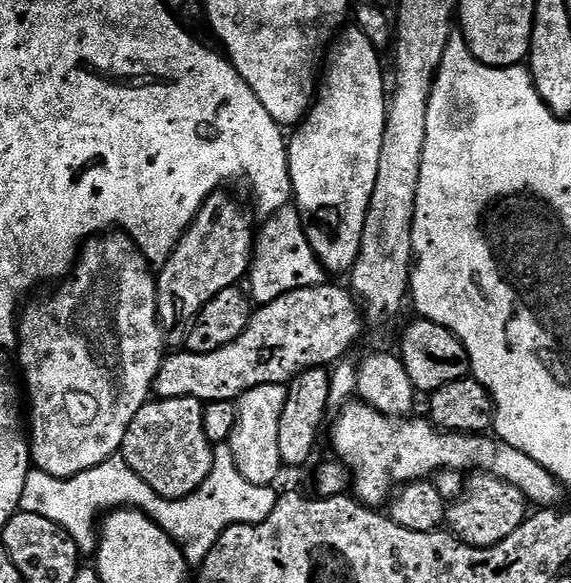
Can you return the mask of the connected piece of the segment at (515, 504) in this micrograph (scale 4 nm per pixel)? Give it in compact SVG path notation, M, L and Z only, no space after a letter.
M476 474L469 482L469 492L455 505L449 507L446 517L451 535L464 544L475 548L489 548L514 534L518 526L529 515L530 504L525 500L522 490L510 486L496 476Z

